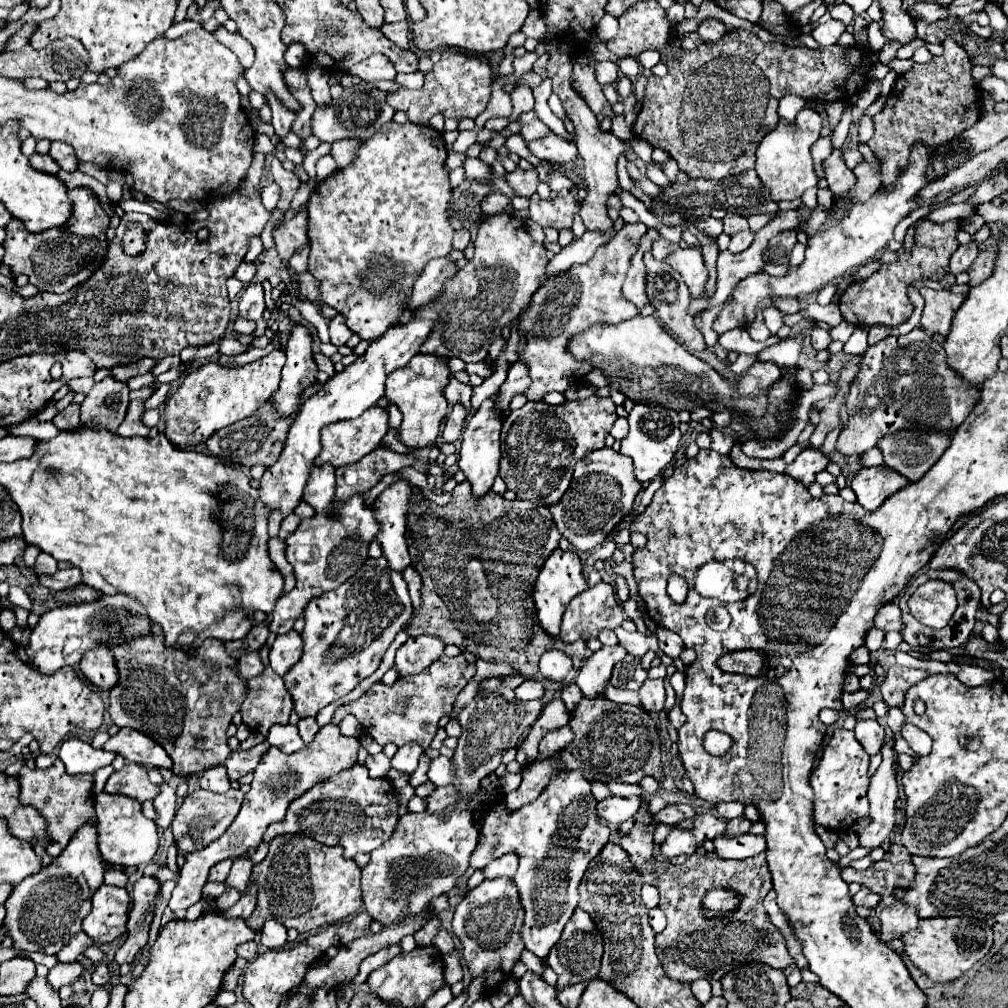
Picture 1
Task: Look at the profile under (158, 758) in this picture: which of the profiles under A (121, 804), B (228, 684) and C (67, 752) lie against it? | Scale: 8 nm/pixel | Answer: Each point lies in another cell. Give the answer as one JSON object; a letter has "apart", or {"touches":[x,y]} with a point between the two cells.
{"A":"apart","B":{"touches":[153,740]},"C":{"touches":[109,750]}}

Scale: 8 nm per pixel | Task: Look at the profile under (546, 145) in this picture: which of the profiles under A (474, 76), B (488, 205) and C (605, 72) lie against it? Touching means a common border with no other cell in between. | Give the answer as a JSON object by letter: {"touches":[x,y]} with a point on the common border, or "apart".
{"A":"apart","B":"apart","C":"apart"}

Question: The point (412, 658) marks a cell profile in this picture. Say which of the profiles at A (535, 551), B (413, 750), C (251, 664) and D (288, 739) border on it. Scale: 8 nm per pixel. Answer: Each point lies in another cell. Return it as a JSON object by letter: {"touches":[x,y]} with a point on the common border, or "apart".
{"A":{"touches":[430,635]},"B":"apart","C":"apart","D":"apart"}

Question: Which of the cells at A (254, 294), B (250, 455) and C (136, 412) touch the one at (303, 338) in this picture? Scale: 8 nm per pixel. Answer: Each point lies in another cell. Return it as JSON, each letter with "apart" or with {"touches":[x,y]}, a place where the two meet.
{"A":"apart","B":{"touches":[277,409]},"C":"apart"}

